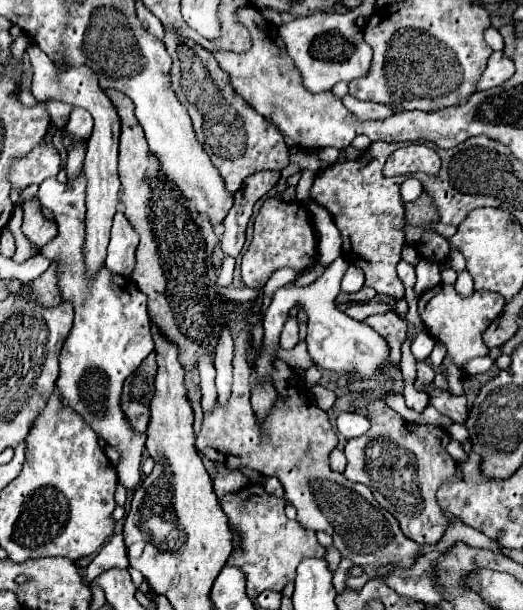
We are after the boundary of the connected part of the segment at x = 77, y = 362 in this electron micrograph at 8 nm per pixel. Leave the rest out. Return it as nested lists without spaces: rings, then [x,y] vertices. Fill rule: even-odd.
[[[84,172],[74,178],[68,180],[66,184],[60,184],[56,178],[48,178],[46,182],[40,184],[38,190],[38,200],[44,208],[52,210],[58,222],[58,236],[48,242],[40,252],[48,258],[48,260],[58,260],[58,276],[60,276],[60,290],[64,300],[70,300],[74,304],[74,326],[70,336],[64,342],[62,354],[60,354],[60,376],[58,376],[58,388],[62,392],[62,398],[68,406],[74,406],[74,410],[86,420],[86,424],[96,430],[98,436],[102,436],[106,440],[106,444],[114,446],[120,454],[122,460],[116,466],[118,478],[120,482],[132,490],[138,486],[140,482],[140,464],[142,464],[142,452],[144,452],[144,442],[146,442],[146,434],[136,434],[126,416],[120,410],[120,394],[122,394],[122,384],[124,380],[142,364],[142,360],[154,350],[154,342],[152,342],[152,334],[150,334],[150,318],[148,318],[148,306],[146,306],[146,296],[134,286],[132,278],[118,278],[116,274],[112,274],[110,270],[102,268],[90,282],[80,276],[80,272],[84,272],[84,260],[82,260],[82,244],[84,244],[84,220],[86,220],[86,176]]]

